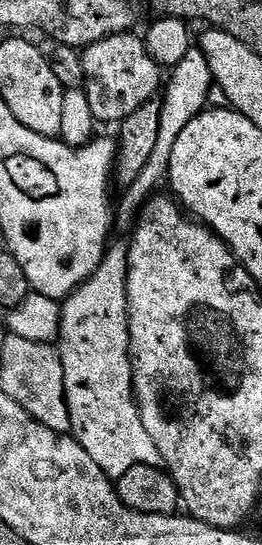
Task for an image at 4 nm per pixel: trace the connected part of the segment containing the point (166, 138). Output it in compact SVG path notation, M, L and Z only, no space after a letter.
M191 47L183 60L174 66L168 76L162 97L159 117L158 140L151 152L150 160L147 161L146 168L139 173L130 187L124 188L120 194L120 201L115 205L114 228L116 232L130 234L136 226L137 218L142 208L147 204L159 183L161 184L168 178L171 152L175 142L183 129L190 124L195 116L201 114L208 106L208 93L213 85L213 74L210 71L210 65L207 63L205 55L199 47Z

